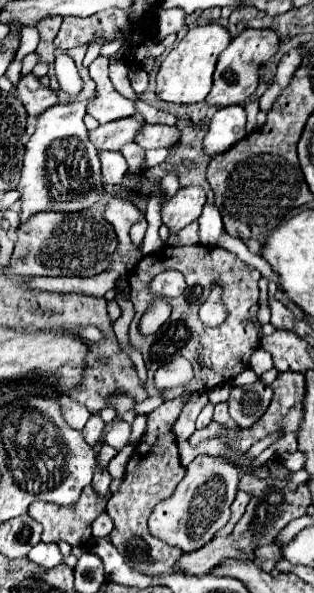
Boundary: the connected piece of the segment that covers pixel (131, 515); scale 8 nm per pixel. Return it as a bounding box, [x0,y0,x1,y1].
[107,387,191,575]

